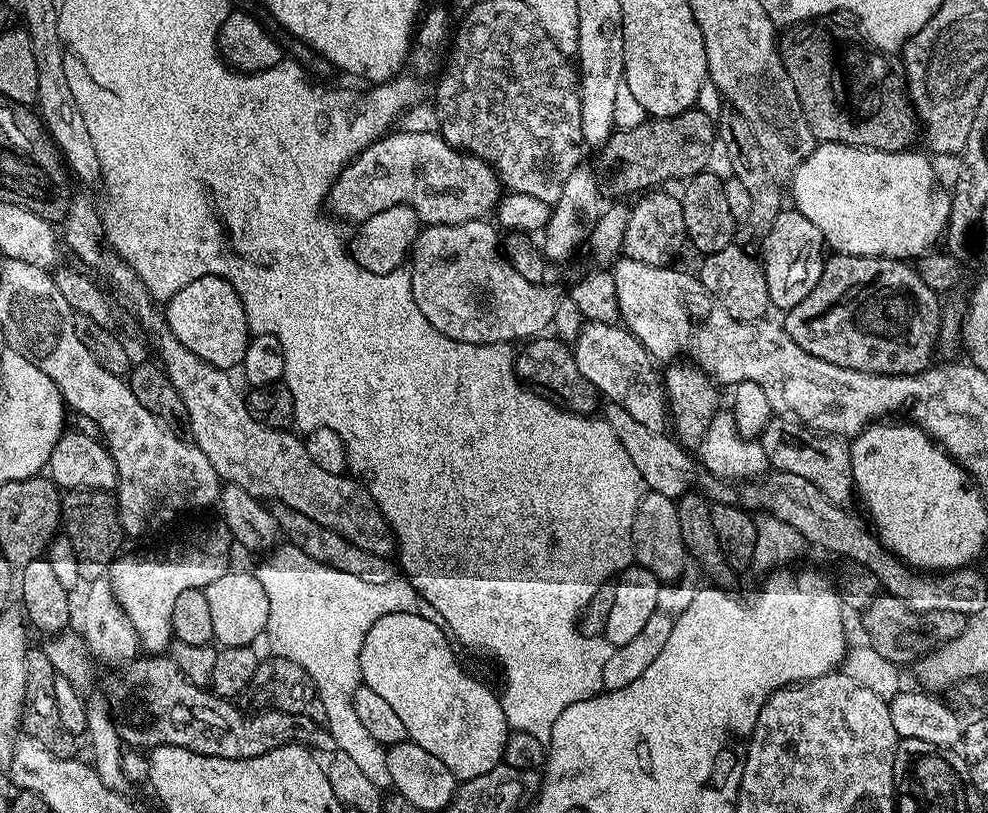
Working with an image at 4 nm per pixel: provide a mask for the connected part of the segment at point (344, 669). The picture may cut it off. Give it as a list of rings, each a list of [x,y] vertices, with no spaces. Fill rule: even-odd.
[[[285,543],[277,547],[274,554],[267,557],[268,560],[260,569],[255,569],[255,576],[262,582],[269,598],[269,622],[266,631],[266,641],[272,647],[272,656],[284,656],[291,662],[296,662],[308,672],[313,680],[315,695],[318,704],[324,707],[324,716],[328,732],[350,754],[350,758],[366,773],[366,778],[374,782],[382,790],[392,788],[390,778],[390,766],[388,765],[388,752],[385,745],[378,742],[378,738],[366,731],[362,726],[362,718],[358,718],[355,695],[362,684],[360,674],[360,655],[366,642],[366,634],[370,634],[370,628],[388,614],[418,614],[418,618],[426,618],[434,622],[434,626],[445,627],[442,614],[422,598],[422,594],[406,578],[397,578],[390,582],[362,582],[362,578],[354,578],[354,574],[342,574],[342,570],[334,570],[298,550],[293,544]]]

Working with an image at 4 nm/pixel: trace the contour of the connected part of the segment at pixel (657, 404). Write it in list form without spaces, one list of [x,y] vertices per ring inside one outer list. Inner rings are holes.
[[[593,320],[585,323],[584,329],[580,331],[579,338],[574,341],[574,351],[578,362],[578,370],[582,370],[582,374],[586,374],[586,378],[596,387],[601,397],[622,406],[623,410],[626,410],[635,421],[642,422],[647,429],[665,431],[670,420],[670,413],[664,390],[664,381],[658,368],[656,372],[655,367],[657,365],[643,345],[640,344],[638,337],[632,335],[626,327],[619,323],[603,324]]]

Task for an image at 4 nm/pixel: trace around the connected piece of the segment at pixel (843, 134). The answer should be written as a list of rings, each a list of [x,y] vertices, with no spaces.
[[[817,18],[815,20],[805,20],[803,24],[795,25],[791,30],[779,37],[780,57],[784,59],[784,65],[788,71],[789,82],[794,86],[794,90],[798,96],[800,109],[806,118],[806,122],[810,126],[813,137],[817,141],[827,142],[830,144],[853,144],[859,148],[881,148],[884,152],[903,152],[909,147],[908,144],[912,139],[918,136],[918,117],[914,111],[913,105],[910,103],[909,97],[903,91],[900,92],[896,88],[884,88],[884,80],[892,80],[898,76],[898,68],[891,64],[889,57],[885,53],[871,47],[865,46],[863,43],[855,44],[852,39],[855,38],[857,29],[855,27],[847,28],[844,24],[835,24],[835,19]]]

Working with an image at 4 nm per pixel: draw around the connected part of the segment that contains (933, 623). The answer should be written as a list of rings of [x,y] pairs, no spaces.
[[[878,598],[862,612],[864,628],[868,631],[871,647],[875,648],[882,658],[901,666],[915,665],[926,654],[940,648],[946,642],[956,639],[968,625],[968,617],[961,612],[942,610],[935,614],[921,614],[910,610],[906,602],[895,598]]]

